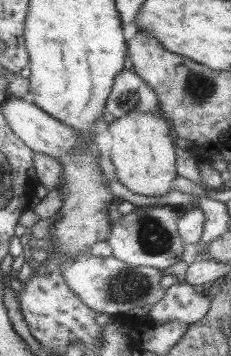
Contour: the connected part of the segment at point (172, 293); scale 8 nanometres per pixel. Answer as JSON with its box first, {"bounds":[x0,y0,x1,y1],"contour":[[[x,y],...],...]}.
{"bounds":[146,282,213,326],"contour":[[[177,282],[166,289],[165,297],[151,307],[146,317],[155,324],[180,321],[188,326],[204,318],[211,307],[213,297],[196,293],[186,282]]]}

